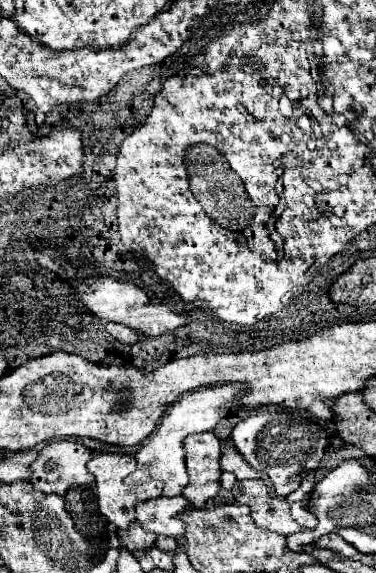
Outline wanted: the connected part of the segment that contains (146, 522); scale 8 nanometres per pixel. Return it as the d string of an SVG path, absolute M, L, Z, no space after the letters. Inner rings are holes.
M157 497L145 503L139 503L135 513L137 521L145 531L159 535L171 535L177 539L185 537L185 523L179 519L179 513L191 509L191 505L181 497Z

